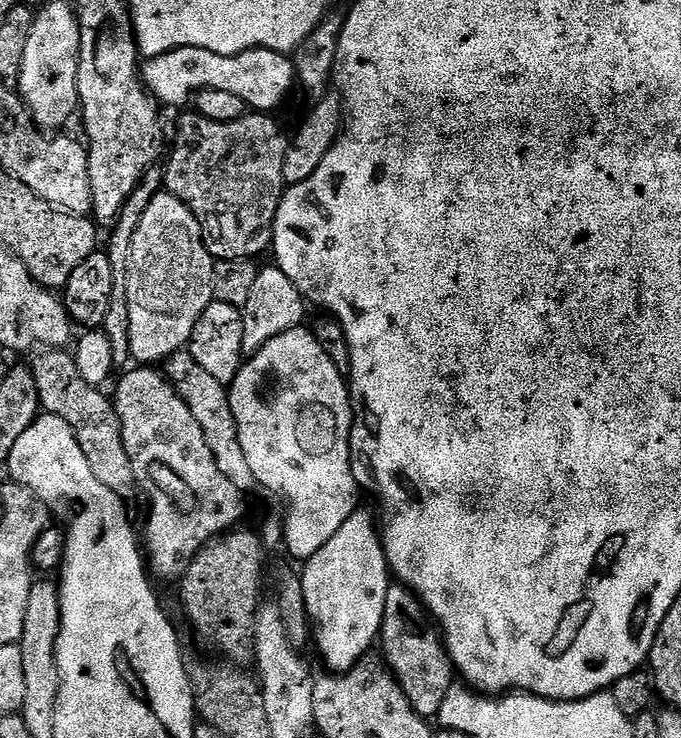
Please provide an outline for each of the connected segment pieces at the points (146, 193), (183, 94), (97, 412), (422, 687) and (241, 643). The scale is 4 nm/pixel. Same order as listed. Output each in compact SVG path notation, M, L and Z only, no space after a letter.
M153 166L148 169L148 173L140 179L140 184L130 194L126 206L122 206L120 217L117 218L114 227L111 229L112 237L108 240L106 251L110 258L110 271L114 273L114 290L110 298L110 310L106 314L106 322L102 331L110 338L112 353L117 362L124 362L129 359L130 353L130 306L128 305L128 295L126 286L128 285L128 271L130 270L130 246L134 242L134 230L138 230L138 222L142 222L142 214L146 214L146 206L156 197L157 192L162 188L162 172L159 167Z
M179 48L161 56L149 56L142 64L142 79L152 99L176 108L202 90L226 90L260 114L275 113L275 108L291 94L296 84L296 67L285 53L255 48L237 56L214 54L201 48Z
M44 350L30 361L34 374L34 382L38 382L41 409L47 415L62 418L74 430L74 438L78 438L78 446L82 446L82 454L86 454L86 462L90 462L90 470L94 470L94 478L102 482L102 486L110 486L114 494L118 494L126 502L132 502L138 496L138 485L130 454L126 454L126 446L122 442L122 422L116 413L116 405L111 399L103 396L97 385L86 382L82 374L78 374L75 355L68 350Z
M389 583L386 590L378 648L381 648L382 659L391 670L392 677L402 686L402 694L406 694L410 706L414 706L418 715L425 718L439 717L442 702L446 702L446 694L450 694L454 686L452 660L432 617L420 599L402 583Z
M233 530L217 536L188 563L188 569L179 577L180 604L192 623L192 628L204 640L209 640L220 652L225 652L227 659L240 662L244 655L249 655L250 641L253 639L256 614L261 608L260 591L264 588L264 555L261 537L254 531L240 532Z

